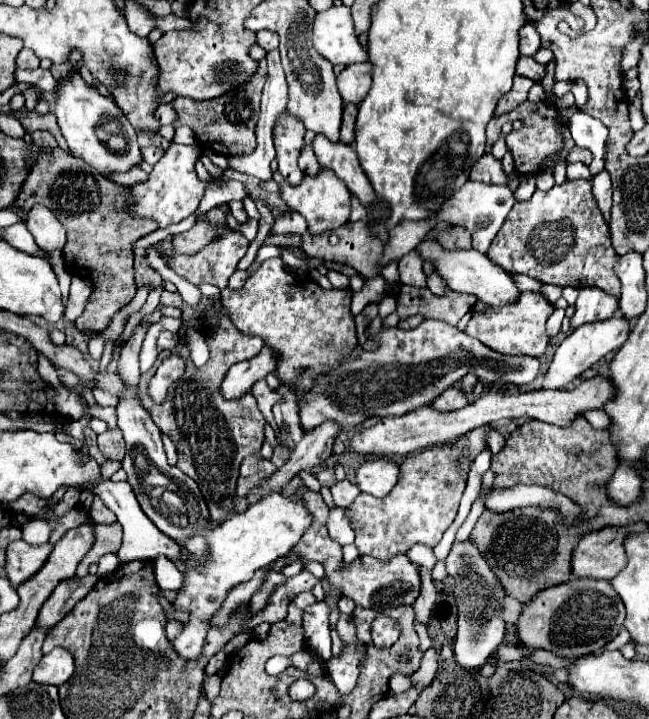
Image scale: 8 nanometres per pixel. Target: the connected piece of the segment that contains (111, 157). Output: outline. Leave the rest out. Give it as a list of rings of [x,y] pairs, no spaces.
[[[75,74],[71,80],[63,80],[55,116],[69,152],[93,166],[101,176],[107,178],[115,172],[129,172],[133,166],[139,166],[143,162],[133,126],[125,120],[125,116],[109,96],[101,96],[79,74]]]

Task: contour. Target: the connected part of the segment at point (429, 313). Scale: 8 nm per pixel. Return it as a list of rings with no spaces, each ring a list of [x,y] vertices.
[[[401,286],[397,292],[397,314],[401,320],[421,314],[425,318],[435,318],[449,322],[451,326],[457,326],[457,322],[473,308],[477,302],[471,294],[459,294],[453,290],[447,290],[447,296],[439,298],[433,296],[431,290],[413,288],[413,286]]]

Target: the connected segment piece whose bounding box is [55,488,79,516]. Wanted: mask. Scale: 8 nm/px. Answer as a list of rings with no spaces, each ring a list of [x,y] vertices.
[[[69,488],[67,492],[65,492],[65,496],[63,496],[63,500],[57,504],[57,514],[61,516],[67,508],[73,508],[73,506],[77,506],[77,502],[79,502],[79,492],[77,490],[73,490],[73,488]]]

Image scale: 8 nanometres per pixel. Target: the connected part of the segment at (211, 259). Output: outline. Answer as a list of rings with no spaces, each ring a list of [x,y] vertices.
[[[217,206],[217,208],[213,208],[213,210],[209,210],[209,212],[205,214],[205,216],[211,220],[213,226],[217,226],[217,228],[223,230],[223,236],[221,236],[217,242],[205,246],[205,248],[203,248],[201,252],[197,252],[195,256],[179,256],[179,254],[175,256],[173,246],[171,246],[171,236],[165,238],[165,240],[161,242],[161,244],[163,244],[163,250],[171,256],[171,260],[169,260],[169,268],[173,268],[179,276],[183,276],[185,280],[189,280],[191,284],[207,282],[207,284],[213,284],[213,286],[217,286],[219,290],[223,290],[223,288],[227,286],[229,276],[237,270],[239,260],[245,256],[245,252],[247,252],[247,248],[249,248],[249,240],[247,240],[241,232],[231,230],[231,228],[227,226],[227,222],[225,222],[227,210],[229,210],[227,206]]]

